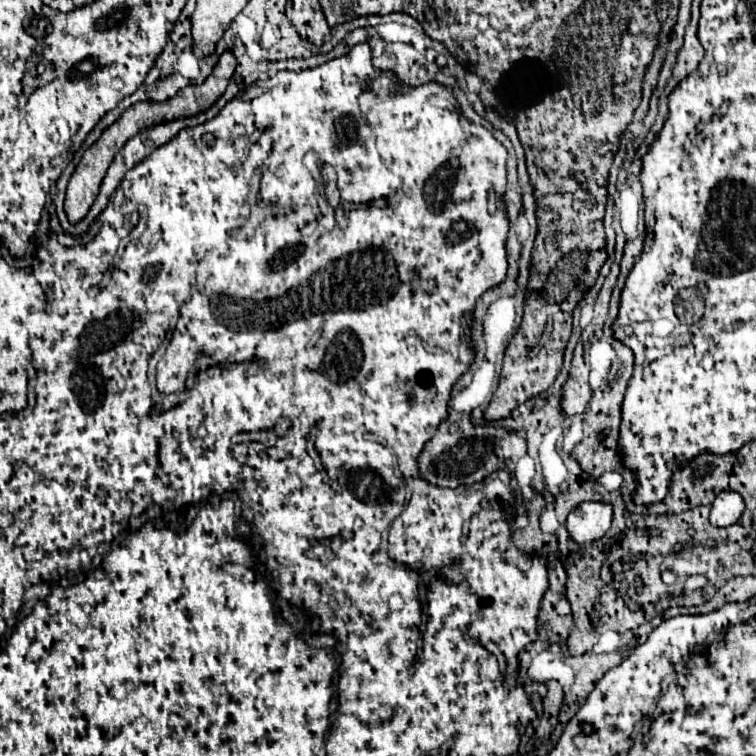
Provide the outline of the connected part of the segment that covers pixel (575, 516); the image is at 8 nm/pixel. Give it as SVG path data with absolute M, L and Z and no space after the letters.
M589 500L589 502L581 502L567 516L565 526L575 542L587 544L601 538L609 530L611 518L613 518L613 506L609 502Z

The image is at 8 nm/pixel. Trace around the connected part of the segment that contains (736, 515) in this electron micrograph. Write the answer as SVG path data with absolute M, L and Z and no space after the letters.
M725 490L725 492L717 494L717 498L713 500L709 520L713 526L725 528L725 526L735 524L741 518L743 510L745 510L743 498L733 490Z

